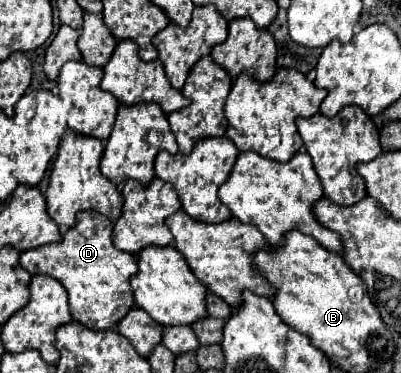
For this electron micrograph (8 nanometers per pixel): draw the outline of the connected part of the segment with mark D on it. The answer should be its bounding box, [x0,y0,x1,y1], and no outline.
[21,211,139,329]

